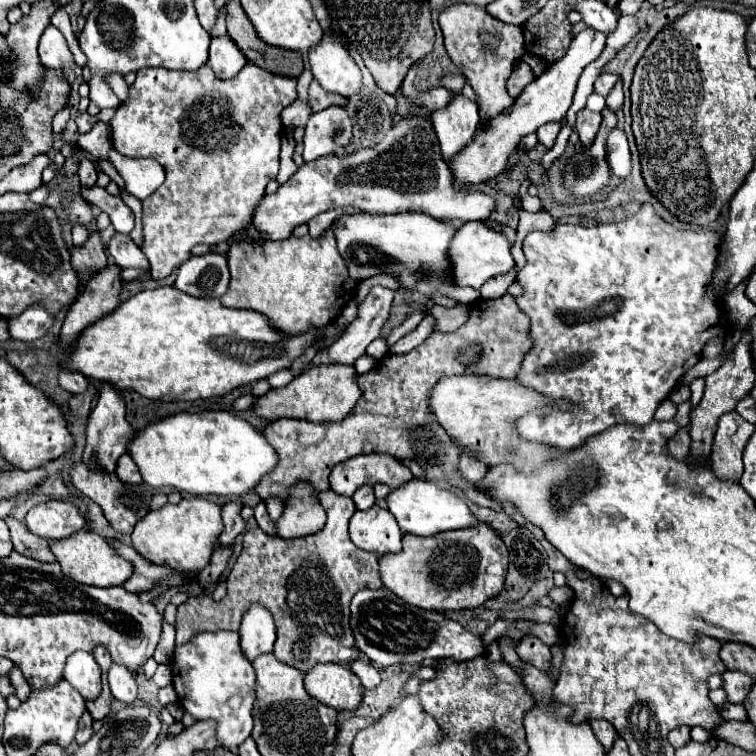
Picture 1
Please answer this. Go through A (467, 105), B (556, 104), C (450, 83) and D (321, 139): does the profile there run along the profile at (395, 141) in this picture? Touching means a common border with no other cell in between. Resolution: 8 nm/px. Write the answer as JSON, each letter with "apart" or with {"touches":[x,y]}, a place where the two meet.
{"A":{"touches":[437,139]},"B":{"touches":[453,180]},"C":"apart","D":{"touches":[322,156]}}

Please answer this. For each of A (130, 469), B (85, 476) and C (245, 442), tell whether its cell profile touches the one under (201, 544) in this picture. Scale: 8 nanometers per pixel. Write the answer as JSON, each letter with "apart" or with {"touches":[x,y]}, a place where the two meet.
{"A":"apart","B":{"touches":[138,520]},"C":{"touches":[194,496]}}

